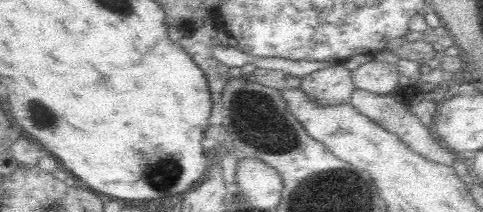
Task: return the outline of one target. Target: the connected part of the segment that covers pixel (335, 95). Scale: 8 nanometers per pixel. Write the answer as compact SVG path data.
M340 62L302 78L300 90L310 102L320 106L348 104L354 91L351 72Z

